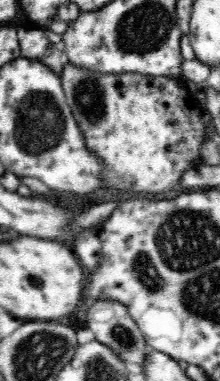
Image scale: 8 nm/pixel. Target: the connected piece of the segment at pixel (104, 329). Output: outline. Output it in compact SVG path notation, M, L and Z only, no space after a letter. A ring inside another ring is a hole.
M98 299L86 315L84 326L94 332L96 341L107 345L126 364L144 365L144 357L148 357L150 347L125 305Z

